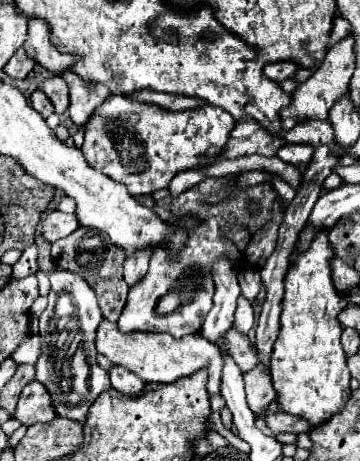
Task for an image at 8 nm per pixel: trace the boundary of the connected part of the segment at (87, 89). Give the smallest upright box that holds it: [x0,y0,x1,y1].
[63,71,111,127]

